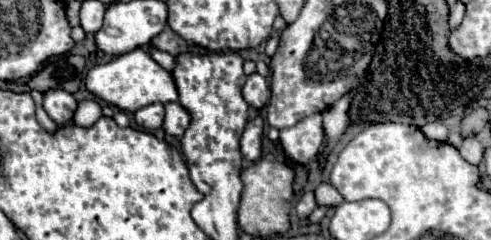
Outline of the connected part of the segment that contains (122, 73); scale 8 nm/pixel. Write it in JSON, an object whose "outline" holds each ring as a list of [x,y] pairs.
{"outline":[[[144,49],[130,51],[130,55],[120,55],[110,63],[92,67],[86,77],[86,89],[124,111],[138,111],[150,103],[178,101],[178,89],[172,73],[160,67]]]}

